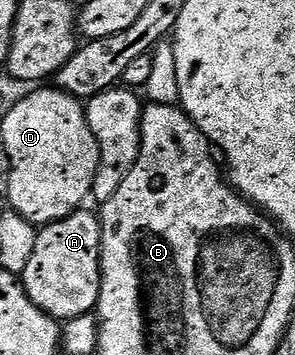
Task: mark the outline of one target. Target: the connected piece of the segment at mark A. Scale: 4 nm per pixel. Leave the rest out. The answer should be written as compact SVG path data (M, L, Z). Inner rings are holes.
M80 210L38 229L36 246L21 275L23 289L40 310L60 322L96 311L101 290L101 226L93 211Z

